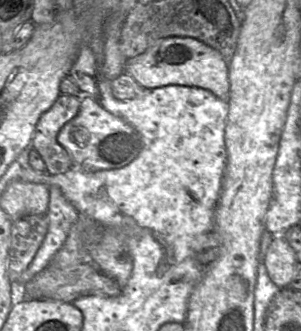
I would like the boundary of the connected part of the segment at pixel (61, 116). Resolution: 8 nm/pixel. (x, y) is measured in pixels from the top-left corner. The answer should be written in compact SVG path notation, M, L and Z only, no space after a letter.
M60 94L53 105L42 114L31 140L31 147L39 153L46 173L59 175L73 166L67 151L58 143L57 135L79 112L81 100L73 95Z

